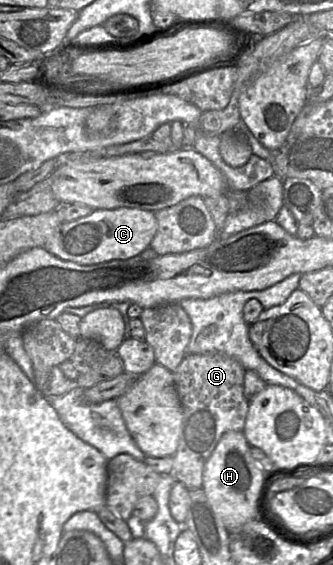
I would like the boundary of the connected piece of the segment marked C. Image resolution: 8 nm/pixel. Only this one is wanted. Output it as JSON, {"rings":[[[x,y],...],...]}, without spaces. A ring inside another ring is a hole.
{"rings":[[[136,208],[95,209],[89,215],[62,223],[42,247],[56,257],[80,265],[127,260],[146,250],[157,232],[154,212]]]}

